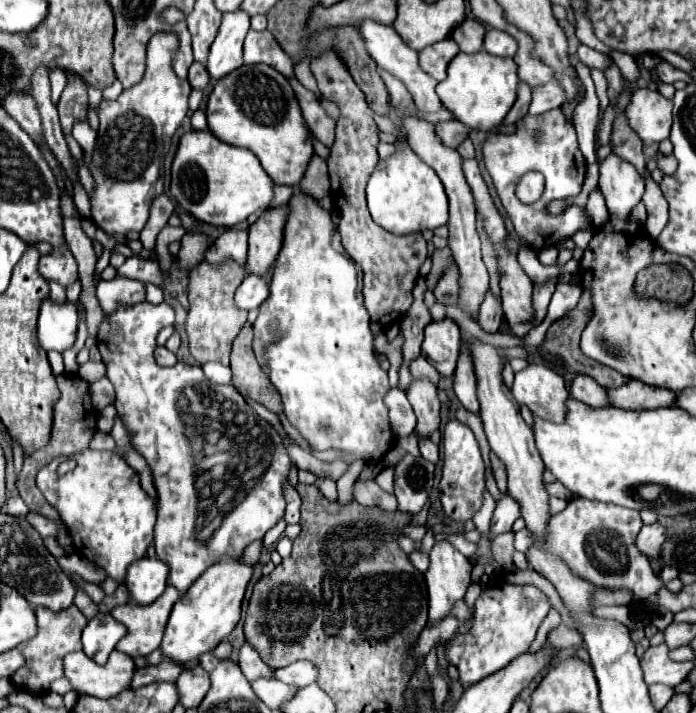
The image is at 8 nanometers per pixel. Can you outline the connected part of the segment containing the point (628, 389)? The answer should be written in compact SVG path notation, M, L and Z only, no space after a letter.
M630 380L628 384L610 388L610 402L624 410L654 410L660 406L674 406L676 392Z

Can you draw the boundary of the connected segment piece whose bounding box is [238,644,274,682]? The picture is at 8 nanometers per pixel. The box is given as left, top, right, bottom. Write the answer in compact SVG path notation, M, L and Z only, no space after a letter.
M244 644L240 648L240 662L238 664L250 682L254 682L256 678L274 678L274 670L260 660L258 652L250 644Z

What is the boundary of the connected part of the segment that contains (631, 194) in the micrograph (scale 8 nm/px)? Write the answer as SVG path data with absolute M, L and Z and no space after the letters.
M608 154L598 162L600 166L600 190L606 200L606 206L612 214L626 218L628 212L642 200L644 178L640 172L624 158Z

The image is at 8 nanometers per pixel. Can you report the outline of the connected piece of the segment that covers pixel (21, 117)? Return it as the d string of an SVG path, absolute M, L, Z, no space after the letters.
M8 94L8 98L4 98L2 106L32 136L32 140L42 136L40 114L38 114L34 98L30 94Z

